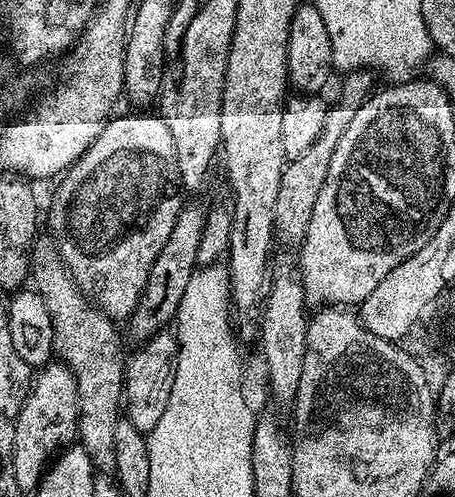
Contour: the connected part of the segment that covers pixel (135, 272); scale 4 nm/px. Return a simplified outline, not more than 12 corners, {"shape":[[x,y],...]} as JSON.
{"shape":[[157,113],[118,115],[57,180],[50,231],[129,320],[184,202]]}

